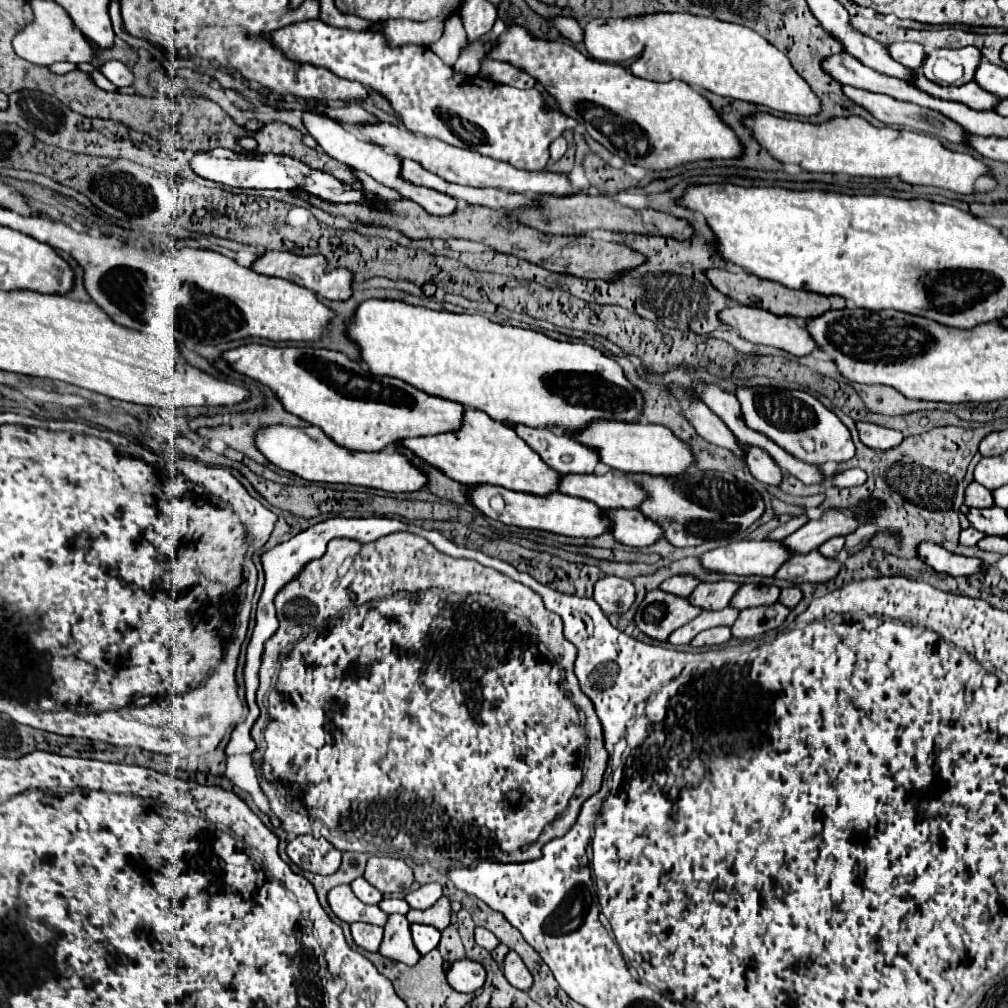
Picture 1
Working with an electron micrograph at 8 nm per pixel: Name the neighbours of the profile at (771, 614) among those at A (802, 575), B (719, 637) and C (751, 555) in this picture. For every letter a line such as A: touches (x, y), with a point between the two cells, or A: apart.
A: apart
B: touches (731, 633)
C: apart

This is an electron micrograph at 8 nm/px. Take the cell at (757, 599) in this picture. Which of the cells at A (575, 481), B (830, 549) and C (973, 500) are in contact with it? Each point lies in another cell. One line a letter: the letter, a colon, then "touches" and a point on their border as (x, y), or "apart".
A: apart
B: apart
C: apart

